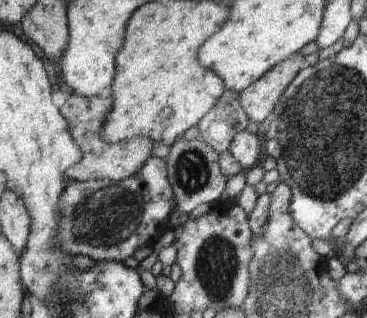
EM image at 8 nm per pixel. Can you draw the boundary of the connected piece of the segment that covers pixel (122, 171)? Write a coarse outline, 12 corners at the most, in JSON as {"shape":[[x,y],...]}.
{"shape":[[75,92],[58,108],[81,160],[64,178],[122,181],[151,156],[153,142],[99,135],[111,97]]}

